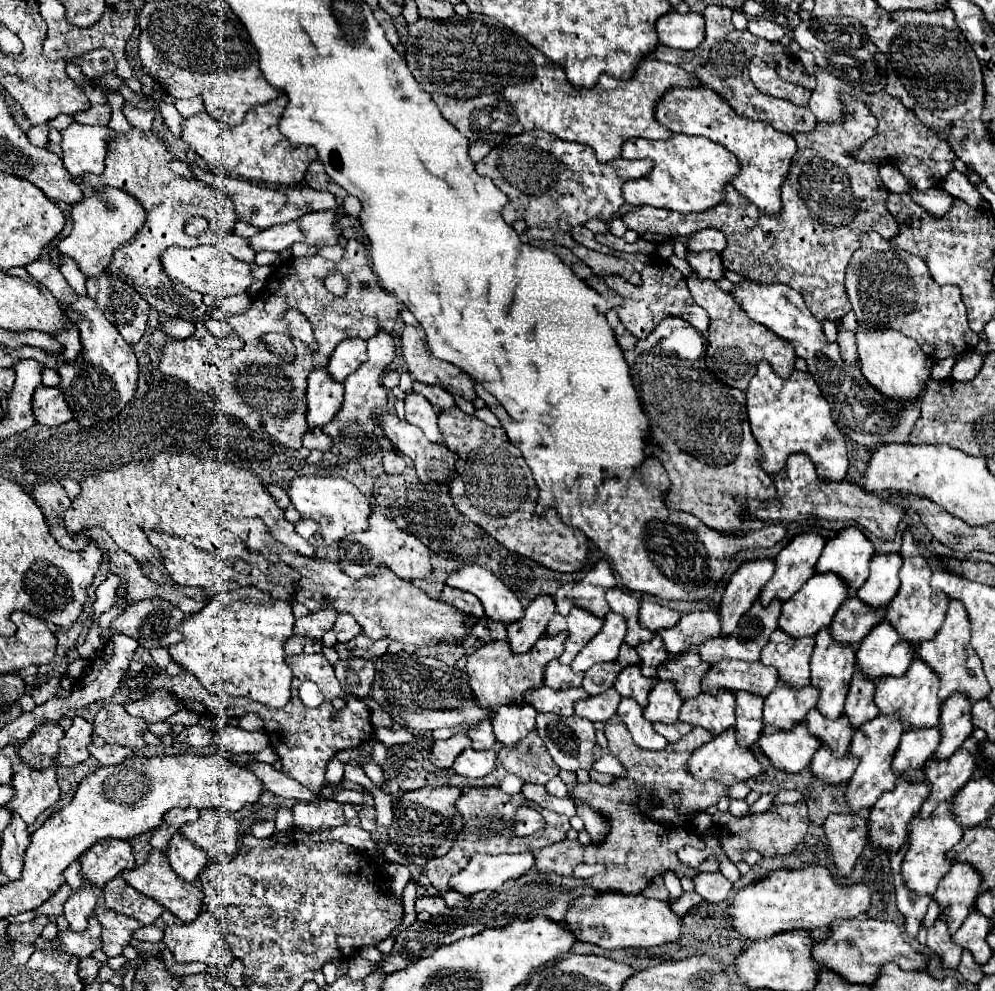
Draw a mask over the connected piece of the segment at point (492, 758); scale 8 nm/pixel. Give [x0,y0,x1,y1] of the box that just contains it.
[453,749,497,777]

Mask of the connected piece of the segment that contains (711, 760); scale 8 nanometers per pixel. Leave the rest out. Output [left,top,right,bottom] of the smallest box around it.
[687,729,761,785]

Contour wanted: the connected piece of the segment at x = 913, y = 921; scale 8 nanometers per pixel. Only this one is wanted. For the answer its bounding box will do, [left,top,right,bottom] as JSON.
[889,851,929,939]

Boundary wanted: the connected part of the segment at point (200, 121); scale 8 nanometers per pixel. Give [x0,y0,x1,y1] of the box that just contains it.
[183,95,317,187]

